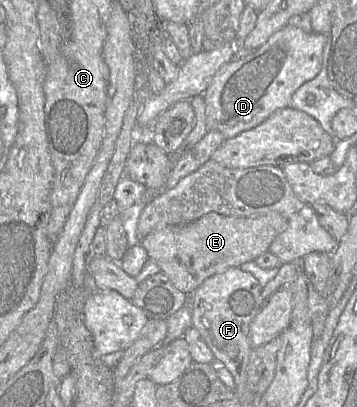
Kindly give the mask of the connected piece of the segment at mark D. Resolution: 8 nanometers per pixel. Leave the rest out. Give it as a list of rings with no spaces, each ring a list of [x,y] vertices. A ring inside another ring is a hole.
[[[286,25],[274,33],[261,47],[248,56],[234,57],[224,64],[213,77],[203,96],[206,102],[206,122],[209,130],[219,131],[226,139],[250,130],[275,111],[289,107],[292,95],[305,82],[317,76],[322,67],[322,56],[328,34],[305,32],[300,28]]]

